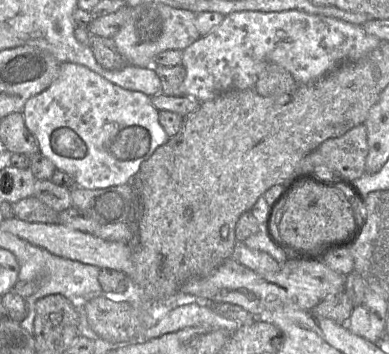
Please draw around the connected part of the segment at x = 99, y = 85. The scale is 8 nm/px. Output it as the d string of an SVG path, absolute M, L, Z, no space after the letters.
M61 63L58 77L49 87L26 101L22 114L27 128L38 142L40 152L56 169L69 174L75 187L86 189L131 182L142 162L169 139L159 122L159 110L153 105L151 97L115 85L89 68L75 63Z

